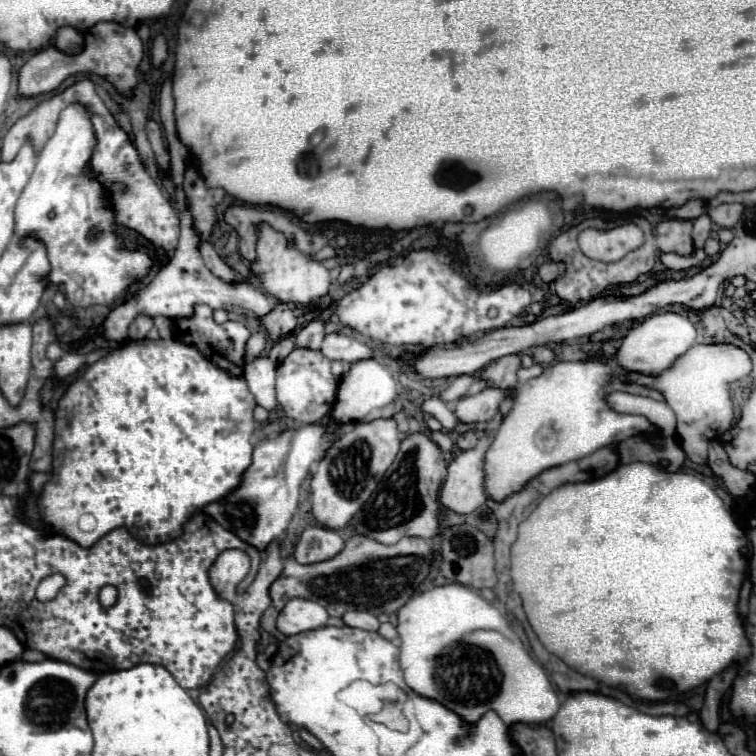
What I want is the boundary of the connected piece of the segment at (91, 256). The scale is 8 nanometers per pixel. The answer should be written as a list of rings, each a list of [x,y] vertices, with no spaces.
[[[69,105],[61,111],[57,131],[47,141],[43,151],[39,153],[35,171],[23,189],[17,207],[15,207],[15,239],[33,237],[47,247],[47,257],[51,263],[51,271],[45,277],[49,285],[65,285],[67,291],[75,287],[75,307],[89,307],[89,305],[111,305],[113,301],[121,299],[125,289],[145,277],[153,261],[143,251],[125,251],[119,249],[117,237],[113,233],[115,217],[113,211],[107,207],[107,195],[101,185],[85,173],[91,151],[95,145],[95,133],[89,119],[89,113],[83,105]]]

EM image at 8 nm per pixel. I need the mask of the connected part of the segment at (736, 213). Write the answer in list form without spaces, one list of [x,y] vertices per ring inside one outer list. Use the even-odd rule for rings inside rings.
[[[727,203],[727,205],[719,205],[719,207],[715,207],[715,209],[703,205],[703,211],[705,211],[705,213],[711,217],[711,221],[717,223],[719,227],[731,229],[731,227],[735,227],[735,223],[741,219],[745,207],[743,207],[741,203]]]

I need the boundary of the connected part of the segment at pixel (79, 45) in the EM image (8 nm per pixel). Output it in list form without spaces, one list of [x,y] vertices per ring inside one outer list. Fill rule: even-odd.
[[[61,27],[61,31],[57,31],[55,45],[57,45],[57,49],[61,49],[65,53],[71,53],[71,55],[81,53],[83,51],[83,43],[85,43],[83,35],[73,27]]]

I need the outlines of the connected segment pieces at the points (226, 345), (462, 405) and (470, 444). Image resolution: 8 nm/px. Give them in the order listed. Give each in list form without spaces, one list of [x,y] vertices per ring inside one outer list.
[[[197,305],[193,319],[181,319],[181,325],[175,325],[173,333],[175,333],[175,339],[195,345],[209,361],[213,361],[217,367],[229,371],[231,375],[243,373],[243,351],[245,351],[245,343],[251,335],[243,323],[227,321],[223,325],[217,325],[213,321],[213,309],[209,309],[207,305]]]
[[[487,387],[481,393],[473,395],[473,397],[463,397],[457,401],[455,407],[455,417],[457,423],[481,423],[481,421],[489,421],[497,409],[501,399],[505,397],[505,391],[495,389],[495,387]]]
[[[467,431],[467,433],[463,433],[463,435],[459,435],[459,437],[457,437],[455,445],[457,445],[461,451],[473,449],[473,447],[477,445],[477,435],[475,435],[473,431]]]

